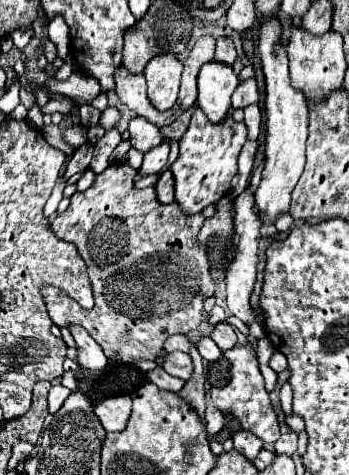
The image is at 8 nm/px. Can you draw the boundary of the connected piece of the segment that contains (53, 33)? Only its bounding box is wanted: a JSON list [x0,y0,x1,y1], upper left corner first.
[48,16,70,60]

